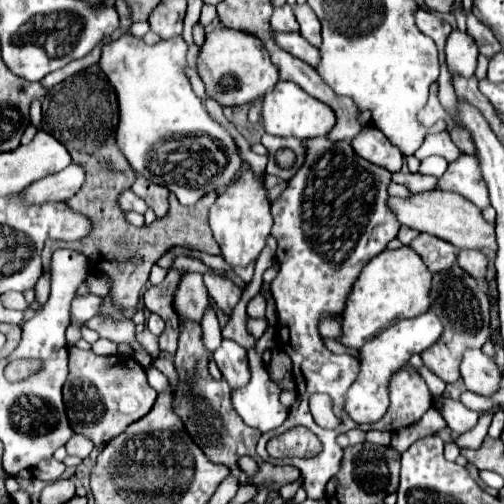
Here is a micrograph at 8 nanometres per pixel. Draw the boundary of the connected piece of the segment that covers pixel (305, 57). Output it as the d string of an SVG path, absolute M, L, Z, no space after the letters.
M275 32L275 38L277 38L277 44L287 50L289 54L293 54L295 58L311 64L313 68L319 64L319 48L311 46L299 32L295 34L277 34Z

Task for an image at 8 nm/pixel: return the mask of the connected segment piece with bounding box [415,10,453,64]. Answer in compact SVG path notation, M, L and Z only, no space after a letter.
M419 10L419 12L415 14L415 20L417 20L419 30L421 30L423 34L427 34L429 38L435 40L435 44L437 44L437 48L439 48L439 64L443 64L443 62L445 62L445 52L443 52L443 48L445 48L445 38L447 38L449 32L453 30L451 24L447 24L443 18L435 16L431 10Z

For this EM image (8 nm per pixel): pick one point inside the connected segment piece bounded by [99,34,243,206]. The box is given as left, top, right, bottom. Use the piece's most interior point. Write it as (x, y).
(164, 130)

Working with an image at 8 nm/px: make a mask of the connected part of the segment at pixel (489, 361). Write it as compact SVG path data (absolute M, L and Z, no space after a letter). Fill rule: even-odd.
M467 350L461 362L461 376L469 392L491 396L499 390L501 370L491 356L485 356L481 350Z

